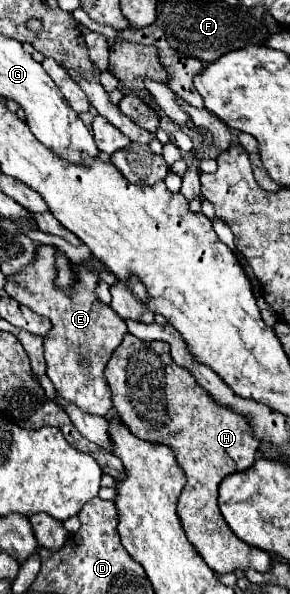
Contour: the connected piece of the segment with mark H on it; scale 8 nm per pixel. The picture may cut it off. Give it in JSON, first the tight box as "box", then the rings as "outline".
{"box":[106,333,270,573],"outline":[[[126,333],[106,365],[106,381],[112,391],[112,405],[120,421],[138,439],[168,445],[186,473],[186,485],[178,497],[178,517],[188,541],[216,573],[234,569],[270,569],[270,555],[238,539],[218,509],[218,485],[226,475],[246,471],[256,461],[258,439],[248,419],[228,407],[218,405],[210,393],[198,385],[188,369],[180,369],[170,357],[164,341],[140,341]]]}

